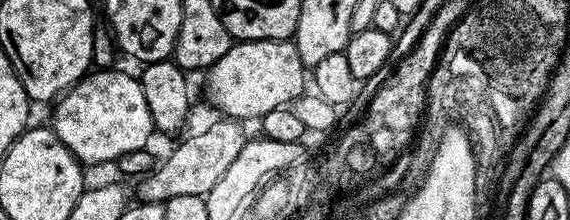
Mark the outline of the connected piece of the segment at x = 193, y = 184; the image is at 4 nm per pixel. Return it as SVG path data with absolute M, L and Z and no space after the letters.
M218 117L218 122L210 124L206 130L193 134L190 138L182 137L173 155L163 161L156 168L140 179L141 187L138 188L136 197L142 202L166 203L175 196L199 196L204 198L215 188L215 183L231 168L231 163L243 152L247 135L240 121Z

